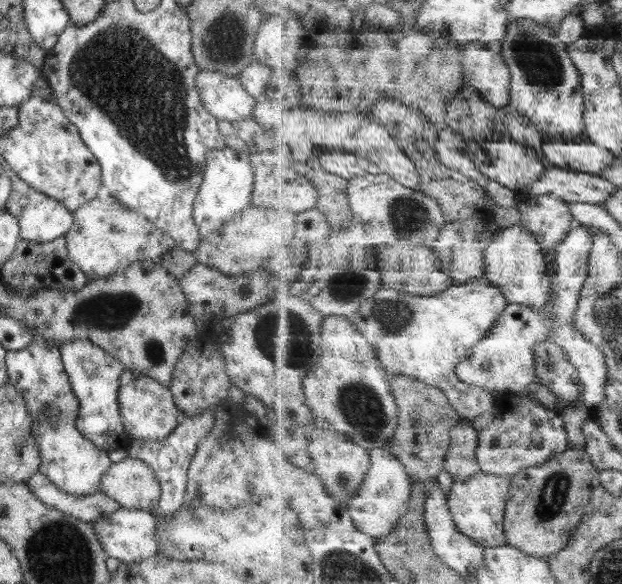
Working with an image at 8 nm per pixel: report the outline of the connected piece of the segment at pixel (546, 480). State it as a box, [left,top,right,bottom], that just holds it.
[504,447,602,559]

